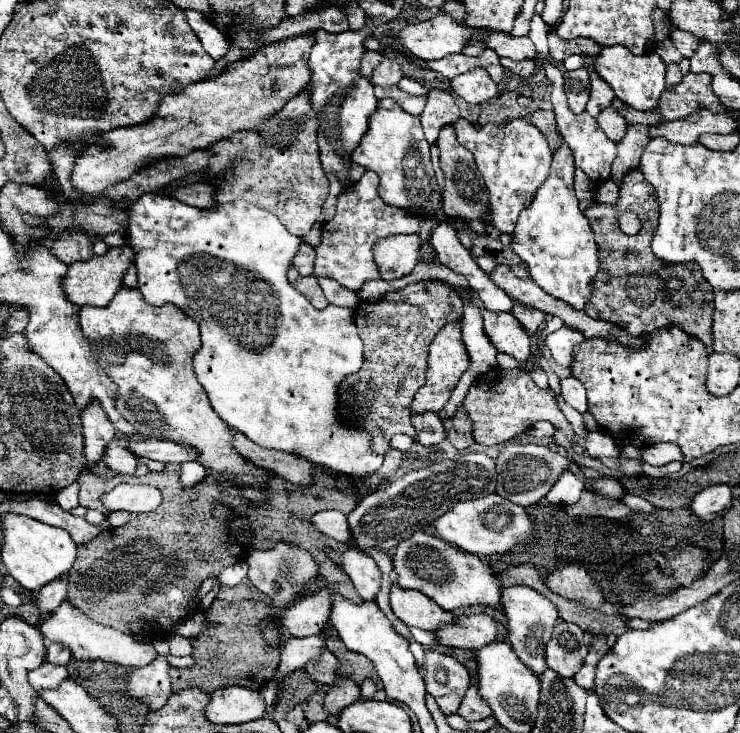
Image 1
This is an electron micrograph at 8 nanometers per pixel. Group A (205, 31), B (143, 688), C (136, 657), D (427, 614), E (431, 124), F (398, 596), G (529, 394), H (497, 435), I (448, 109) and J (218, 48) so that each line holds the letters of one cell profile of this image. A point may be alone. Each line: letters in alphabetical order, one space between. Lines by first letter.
A J
B
C
D F
E I
G H

